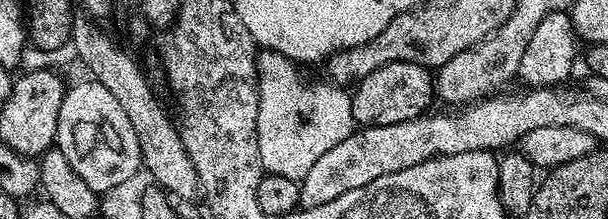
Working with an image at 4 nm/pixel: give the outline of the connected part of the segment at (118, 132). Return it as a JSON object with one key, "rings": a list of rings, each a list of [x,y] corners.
{"rings":[[[96,81],[77,83],[66,90],[63,105],[59,109],[59,125],[55,145],[71,161],[71,169],[91,189],[104,193],[112,186],[122,184],[127,178],[142,170],[139,137],[127,118],[127,112],[108,89]]]}

